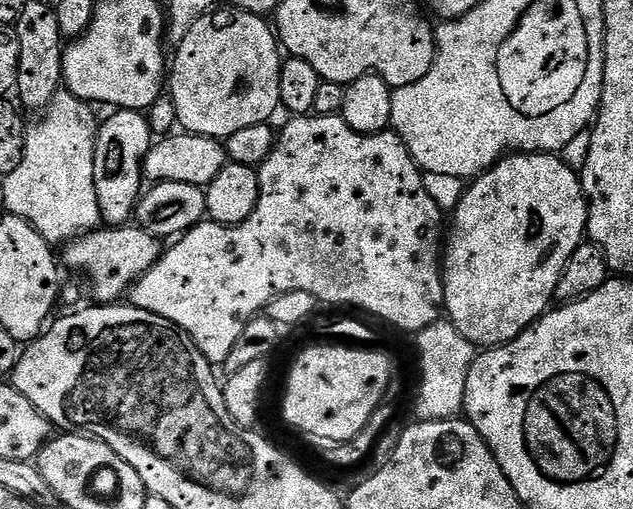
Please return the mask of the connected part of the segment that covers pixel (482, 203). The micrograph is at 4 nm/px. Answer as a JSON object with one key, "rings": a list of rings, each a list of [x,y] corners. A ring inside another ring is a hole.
{"rings":[[[511,154],[495,164],[489,171],[476,176],[470,181],[459,205],[449,220],[449,235],[445,240],[445,251],[441,256],[443,273],[443,307],[446,319],[455,325],[455,329],[471,344],[486,350],[501,344],[513,342],[535,320],[543,317],[543,313],[552,307],[555,300],[557,282],[561,282],[561,274],[573,258],[573,254],[584,243],[587,230],[587,198],[583,194],[583,181],[580,173],[569,166],[555,154]]]}

